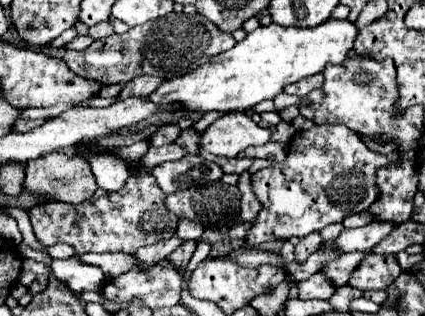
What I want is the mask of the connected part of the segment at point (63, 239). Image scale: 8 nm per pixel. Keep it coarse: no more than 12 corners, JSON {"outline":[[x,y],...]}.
{"outline":[[151,173],[79,205],[29,209],[43,247],[135,253],[177,217]]}

